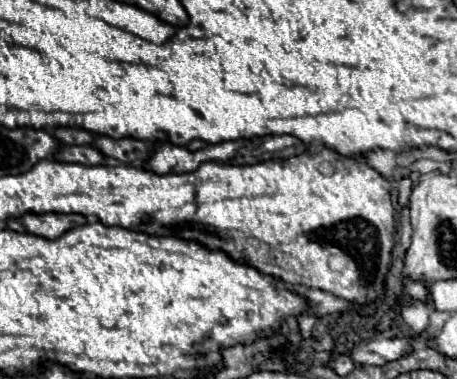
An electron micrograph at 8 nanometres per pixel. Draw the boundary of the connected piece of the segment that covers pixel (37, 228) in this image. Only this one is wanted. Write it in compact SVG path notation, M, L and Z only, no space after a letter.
M48 212L46 216L22 216L20 220L26 232L44 238L58 238L66 230L80 226L84 222L86 218L82 214L56 214L56 212Z

